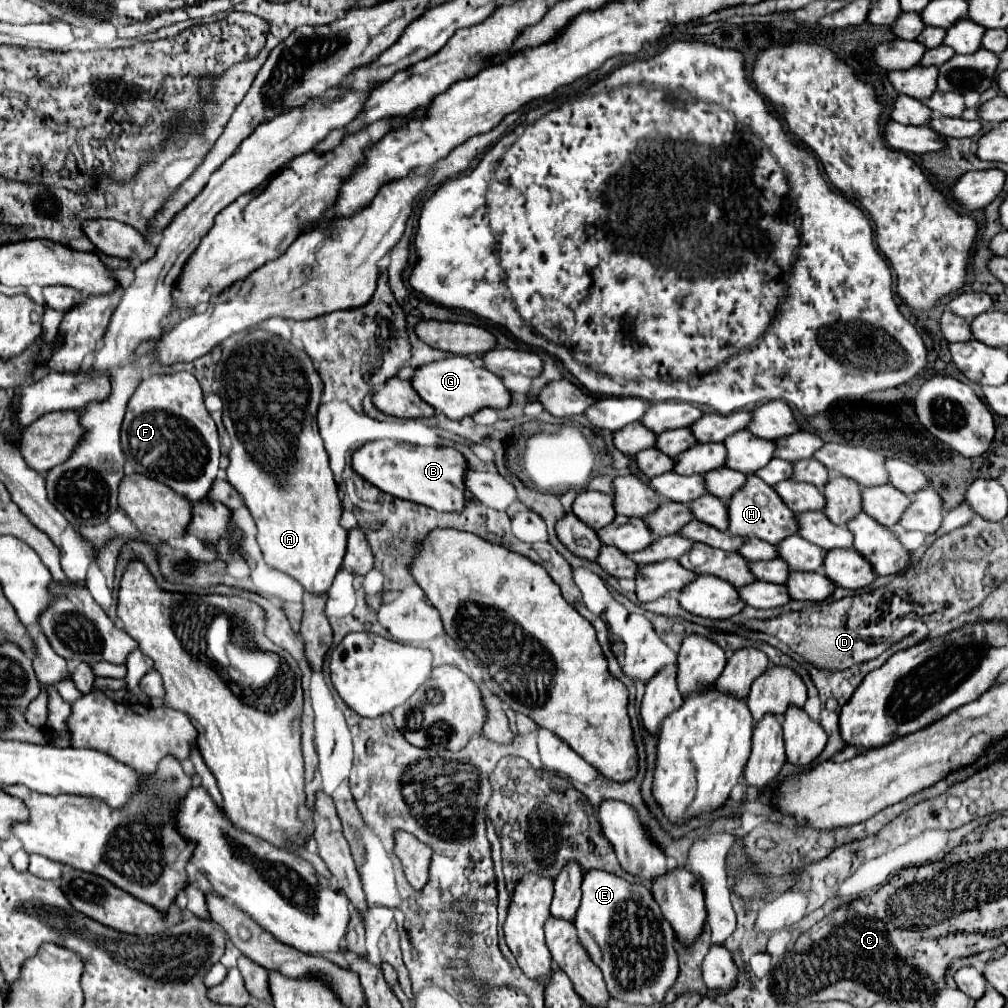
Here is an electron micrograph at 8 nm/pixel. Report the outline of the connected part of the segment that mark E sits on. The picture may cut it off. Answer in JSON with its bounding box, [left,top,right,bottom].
[574,871,678,1007]

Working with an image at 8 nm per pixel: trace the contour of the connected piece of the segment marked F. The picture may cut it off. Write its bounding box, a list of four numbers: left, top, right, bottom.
[120,371,220,503]

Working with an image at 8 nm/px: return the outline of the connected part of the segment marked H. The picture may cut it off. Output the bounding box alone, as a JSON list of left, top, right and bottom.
[728,475,794,545]

